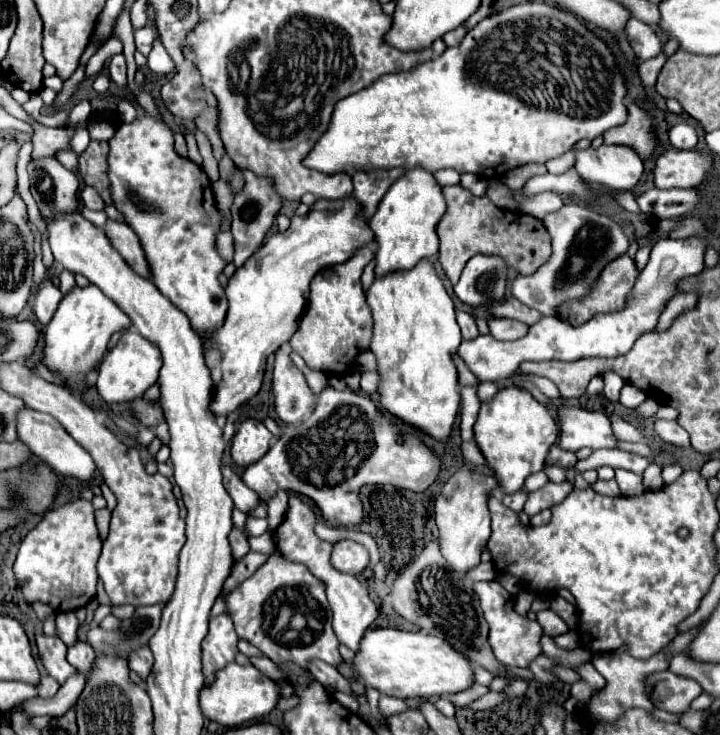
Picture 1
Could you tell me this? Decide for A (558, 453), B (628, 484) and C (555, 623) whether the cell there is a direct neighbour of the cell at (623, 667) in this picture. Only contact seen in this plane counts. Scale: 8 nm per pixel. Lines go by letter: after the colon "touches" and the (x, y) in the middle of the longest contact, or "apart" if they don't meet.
A: apart
B: apart
C: apart

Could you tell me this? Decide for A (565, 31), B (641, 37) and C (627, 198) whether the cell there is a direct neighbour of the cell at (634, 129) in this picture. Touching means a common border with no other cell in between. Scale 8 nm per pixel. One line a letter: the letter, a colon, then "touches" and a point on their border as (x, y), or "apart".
A: touches (621, 123)
B: apart
C: apart

